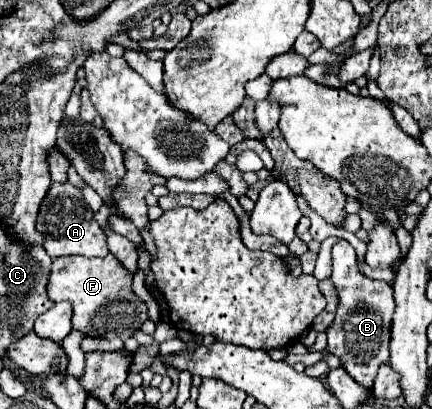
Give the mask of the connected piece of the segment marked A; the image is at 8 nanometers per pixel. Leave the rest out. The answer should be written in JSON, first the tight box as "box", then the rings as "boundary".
{"box":[36,183,108,257],"boundary":[[[52,183],[42,209],[38,213],[36,229],[44,235],[44,249],[54,257],[62,255],[82,255],[82,257],[104,257],[108,253],[106,235],[94,219],[92,211],[84,205],[82,193],[70,183]]]}

